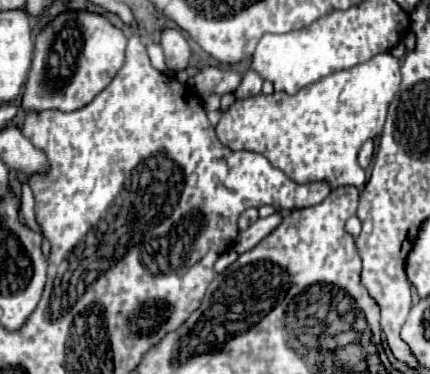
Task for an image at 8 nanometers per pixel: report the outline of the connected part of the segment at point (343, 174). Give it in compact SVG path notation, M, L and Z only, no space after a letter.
M389 52L377 54L373 56L373 60L325 76L323 80L299 90L293 96L285 92L273 92L271 96L257 94L235 100L235 104L227 112L223 112L217 124L217 138L221 140L223 146L231 150L251 150L263 154L271 162L271 166L283 170L297 184L327 182L331 188L339 186L361 188L365 184L365 170L359 166L357 154L365 140L381 134L389 104L399 90L399 82L401 82L399 60Z

